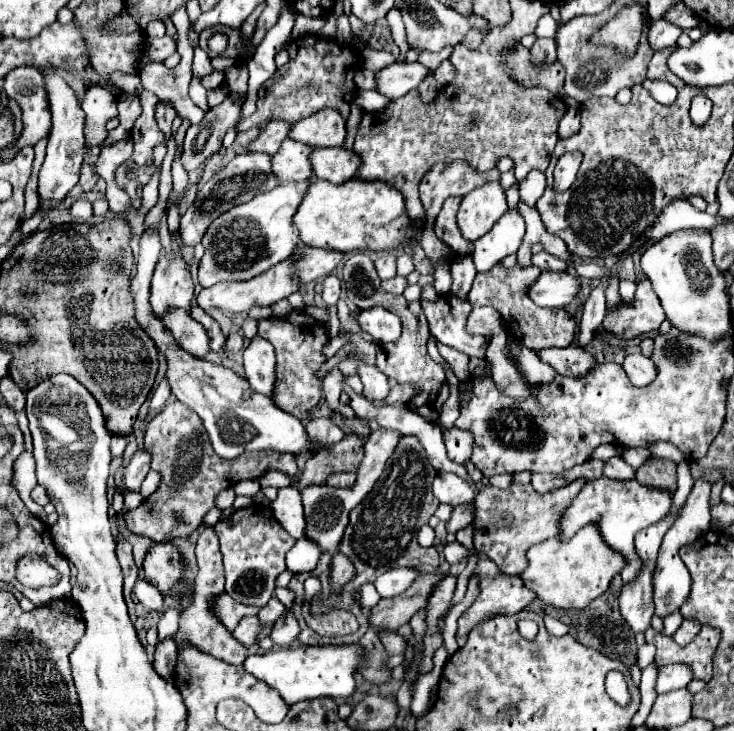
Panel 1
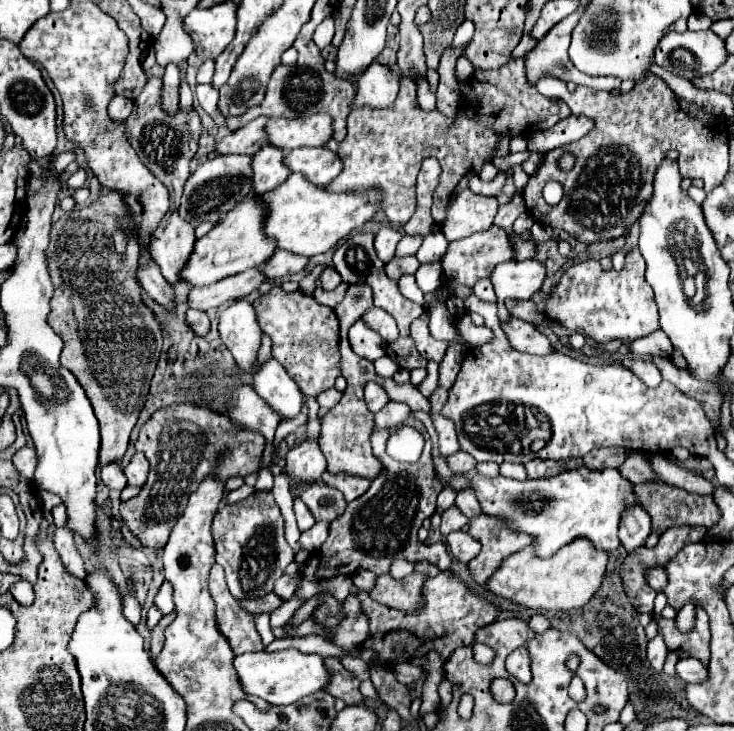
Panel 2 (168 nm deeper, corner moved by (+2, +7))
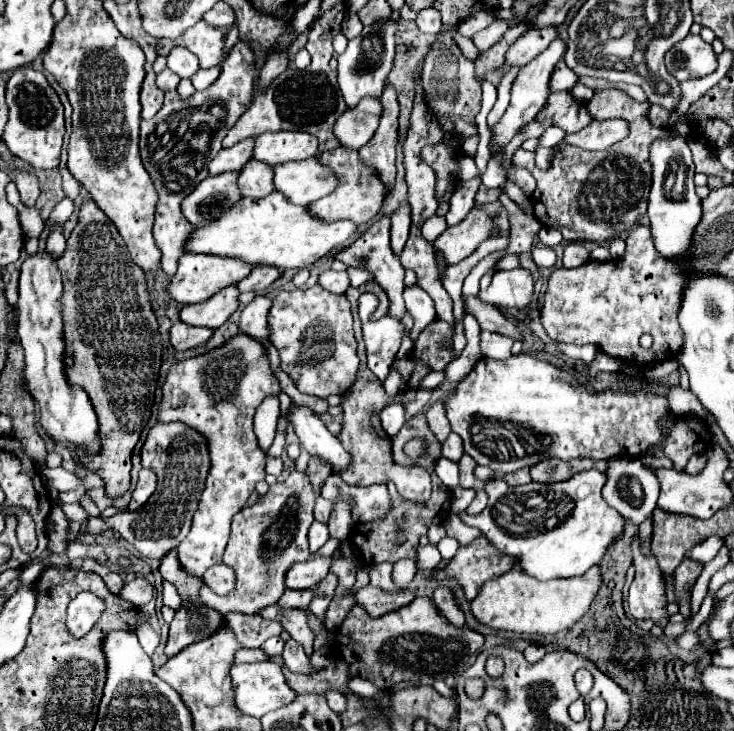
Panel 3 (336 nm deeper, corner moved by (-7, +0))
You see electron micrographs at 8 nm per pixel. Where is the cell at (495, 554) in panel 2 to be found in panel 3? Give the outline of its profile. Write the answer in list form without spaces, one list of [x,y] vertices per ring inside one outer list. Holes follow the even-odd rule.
[[[479,536],[477,540],[473,540],[473,544],[461,546],[451,564],[437,578],[443,580],[445,576],[455,576],[463,586],[465,596],[473,600],[487,580],[509,572],[515,564],[515,556],[499,552],[485,536]]]

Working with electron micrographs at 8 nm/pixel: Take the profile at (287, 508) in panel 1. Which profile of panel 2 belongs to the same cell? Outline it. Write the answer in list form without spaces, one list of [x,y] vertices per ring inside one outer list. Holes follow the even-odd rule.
[[[300,497],[294,499],[294,513],[296,513],[296,521],[298,521],[298,529],[300,531],[306,531],[306,529],[310,529],[316,523],[312,513],[308,511],[308,507],[302,503]]]

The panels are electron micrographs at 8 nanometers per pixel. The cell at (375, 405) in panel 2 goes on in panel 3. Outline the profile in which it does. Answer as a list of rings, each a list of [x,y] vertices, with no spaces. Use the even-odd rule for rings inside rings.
[[[389,404],[383,408],[381,412],[381,424],[383,424],[383,430],[393,436],[399,432],[399,428],[405,424],[405,410],[401,404]]]

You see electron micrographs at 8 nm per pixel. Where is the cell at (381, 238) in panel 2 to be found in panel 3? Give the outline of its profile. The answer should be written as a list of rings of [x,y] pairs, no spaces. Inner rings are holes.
[[[405,204],[391,216],[391,250],[395,256],[399,256],[405,246],[405,240],[409,236],[409,226],[411,226],[411,208],[409,204]]]

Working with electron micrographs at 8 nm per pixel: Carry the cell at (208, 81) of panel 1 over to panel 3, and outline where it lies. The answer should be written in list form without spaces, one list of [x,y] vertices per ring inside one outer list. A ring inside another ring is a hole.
[[[209,68],[209,70],[199,70],[193,78],[191,78],[191,82],[193,82],[193,86],[195,86],[195,90],[205,90],[207,86],[211,86],[217,78],[219,78],[219,74],[221,74],[221,68]]]

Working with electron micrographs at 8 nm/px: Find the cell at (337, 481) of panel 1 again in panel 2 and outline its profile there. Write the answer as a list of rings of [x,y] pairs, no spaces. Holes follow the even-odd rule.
[[[324,473],[322,475],[322,481],[328,485],[328,487],[334,487],[338,491],[342,491],[344,499],[350,503],[354,499],[358,499],[362,493],[366,493],[366,489],[370,487],[370,479],[362,479],[362,477],[352,477],[352,475],[346,475],[346,473],[340,473],[340,475],[332,475],[332,473]]]

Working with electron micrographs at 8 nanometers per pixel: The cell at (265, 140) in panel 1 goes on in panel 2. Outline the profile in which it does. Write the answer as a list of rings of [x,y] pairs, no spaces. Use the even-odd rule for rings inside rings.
[[[258,117],[258,119],[250,121],[242,129],[238,129],[238,131],[226,135],[224,139],[216,141],[214,151],[220,155],[228,155],[228,153],[252,155],[252,153],[256,153],[266,143],[266,133],[264,133],[266,121],[268,121],[266,117]]]

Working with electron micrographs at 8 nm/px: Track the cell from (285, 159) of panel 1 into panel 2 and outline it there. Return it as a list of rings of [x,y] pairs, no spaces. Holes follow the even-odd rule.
[[[264,145],[258,153],[252,155],[252,189],[256,193],[266,193],[268,189],[274,189],[286,181],[290,171],[282,165],[282,155],[286,155],[286,151],[272,145]]]

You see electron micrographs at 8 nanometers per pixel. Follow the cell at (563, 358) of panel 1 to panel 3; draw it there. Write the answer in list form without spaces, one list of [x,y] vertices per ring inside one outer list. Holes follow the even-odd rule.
[[[467,296],[465,298],[465,308],[467,308],[469,314],[473,314],[477,318],[481,330],[497,332],[501,336],[509,336],[513,340],[521,340],[523,342],[523,334],[521,334],[519,326],[515,326],[509,318],[505,318],[503,312],[497,306],[483,304],[483,302],[479,302],[477,296]]]

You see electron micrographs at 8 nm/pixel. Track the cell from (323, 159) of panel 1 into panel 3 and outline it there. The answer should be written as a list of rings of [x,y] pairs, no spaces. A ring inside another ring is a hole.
[[[319,156],[279,164],[275,168],[275,190],[283,192],[295,204],[309,206],[315,200],[327,196],[339,186],[337,174],[321,162]]]

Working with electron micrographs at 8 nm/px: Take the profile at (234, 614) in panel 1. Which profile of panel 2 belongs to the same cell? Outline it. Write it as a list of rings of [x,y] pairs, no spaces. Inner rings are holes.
[[[268,593],[266,597],[258,597],[256,601],[250,601],[250,599],[246,599],[246,601],[242,601],[242,607],[244,609],[248,609],[250,613],[272,613],[274,609],[278,609],[280,605],[282,605],[284,601],[276,595],[276,593]]]

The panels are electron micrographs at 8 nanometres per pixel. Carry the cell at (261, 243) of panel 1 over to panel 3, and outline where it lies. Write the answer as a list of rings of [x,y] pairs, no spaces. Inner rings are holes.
[[[185,254],[179,260],[179,268],[175,276],[169,282],[169,294],[173,300],[181,304],[195,304],[211,298],[217,294],[221,288],[227,288],[231,284],[237,284],[243,280],[249,272],[253,270],[253,264],[247,264],[237,258],[227,258],[227,256],[213,256],[213,254]]]

